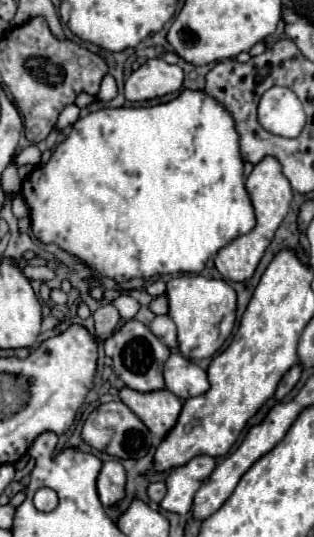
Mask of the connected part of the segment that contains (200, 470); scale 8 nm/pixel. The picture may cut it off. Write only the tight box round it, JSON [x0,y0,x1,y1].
[159,455,215,515]

